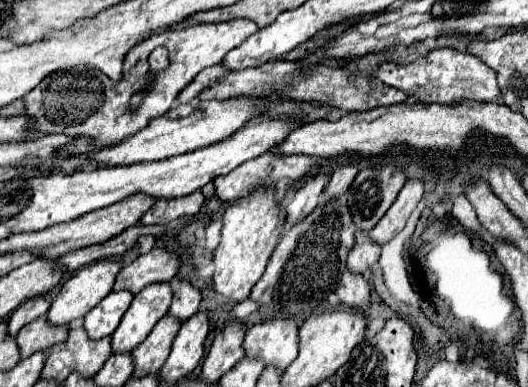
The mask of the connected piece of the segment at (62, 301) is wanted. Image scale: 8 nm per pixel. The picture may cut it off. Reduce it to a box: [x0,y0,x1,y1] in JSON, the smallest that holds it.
[48,261,122,325]

